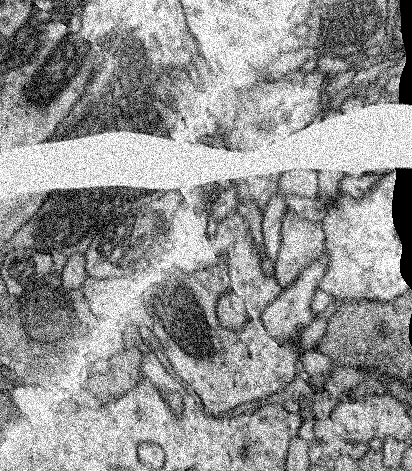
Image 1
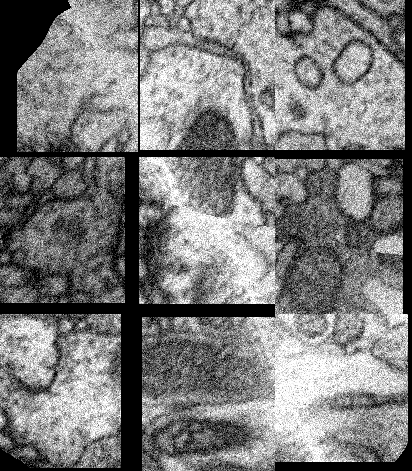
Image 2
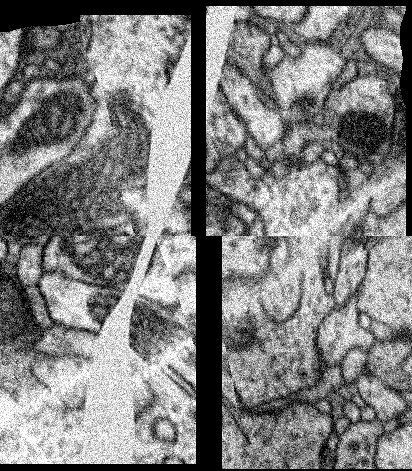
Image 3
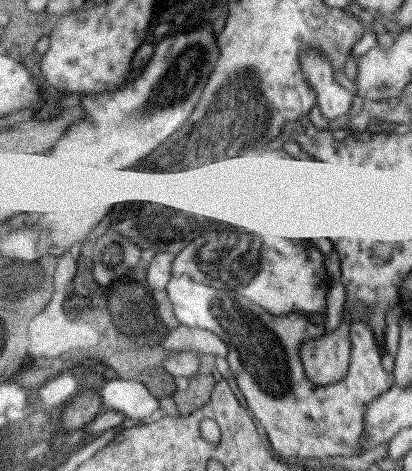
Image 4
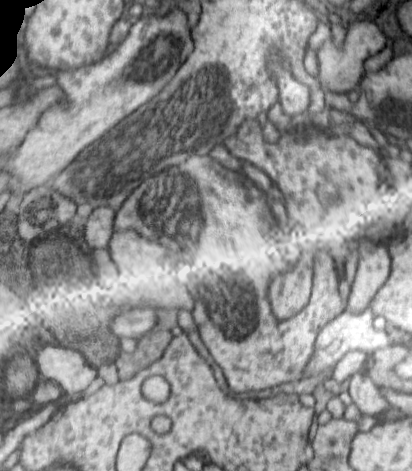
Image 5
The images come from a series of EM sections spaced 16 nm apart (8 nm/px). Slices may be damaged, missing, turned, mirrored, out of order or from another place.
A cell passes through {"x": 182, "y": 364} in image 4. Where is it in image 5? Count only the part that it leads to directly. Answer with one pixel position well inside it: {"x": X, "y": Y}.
{"x": 137, "y": 323}

